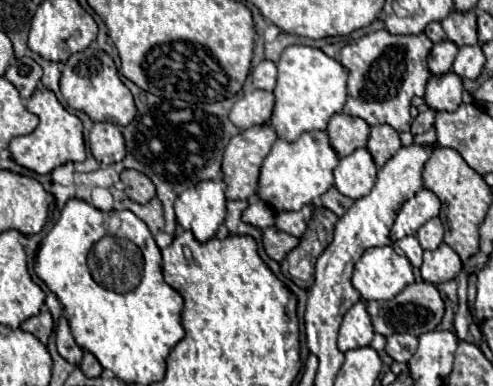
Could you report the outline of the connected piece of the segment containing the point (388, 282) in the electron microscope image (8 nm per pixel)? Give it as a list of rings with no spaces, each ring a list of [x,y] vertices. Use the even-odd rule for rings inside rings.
[[[392,247],[368,249],[354,265],[352,285],[362,299],[386,301],[414,283],[412,265]]]

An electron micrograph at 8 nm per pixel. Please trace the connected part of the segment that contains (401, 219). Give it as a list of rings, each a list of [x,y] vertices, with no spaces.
[[[420,189],[398,211],[398,217],[396,217],[396,221],[392,225],[392,231],[390,231],[390,239],[398,241],[402,237],[416,235],[416,231],[426,221],[430,221],[432,217],[436,217],[438,213],[440,213],[440,201],[438,201],[438,197],[432,191],[428,191],[428,189]]]

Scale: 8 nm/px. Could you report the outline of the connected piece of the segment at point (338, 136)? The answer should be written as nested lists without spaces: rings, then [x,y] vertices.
[[[336,113],[328,121],[328,137],[332,149],[338,153],[338,157],[350,155],[352,151],[366,147],[368,141],[368,125],[366,121],[350,115]]]

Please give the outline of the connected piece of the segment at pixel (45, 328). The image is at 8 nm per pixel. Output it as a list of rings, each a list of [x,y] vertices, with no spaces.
[[[46,305],[42,307],[42,311],[40,311],[38,315],[26,319],[26,321],[20,325],[22,331],[28,331],[28,333],[36,335],[44,345],[48,343],[48,337],[50,337],[50,333],[52,333],[52,327],[54,327],[54,321],[52,321],[52,315],[50,315],[50,311],[46,309]]]

